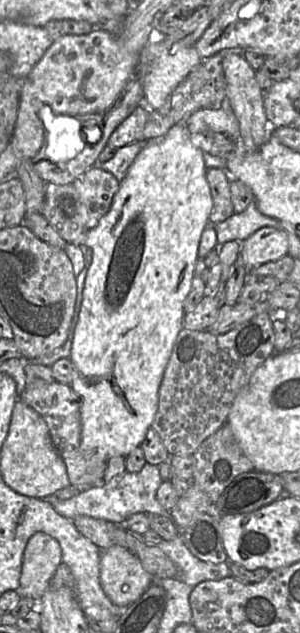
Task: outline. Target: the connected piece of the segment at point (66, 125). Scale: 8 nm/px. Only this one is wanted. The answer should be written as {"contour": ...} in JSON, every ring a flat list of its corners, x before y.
{"contour":[[50,106,40,109,46,139,44,151,52,162,66,162,76,157,85,147,82,121,74,116,55,114]]}

